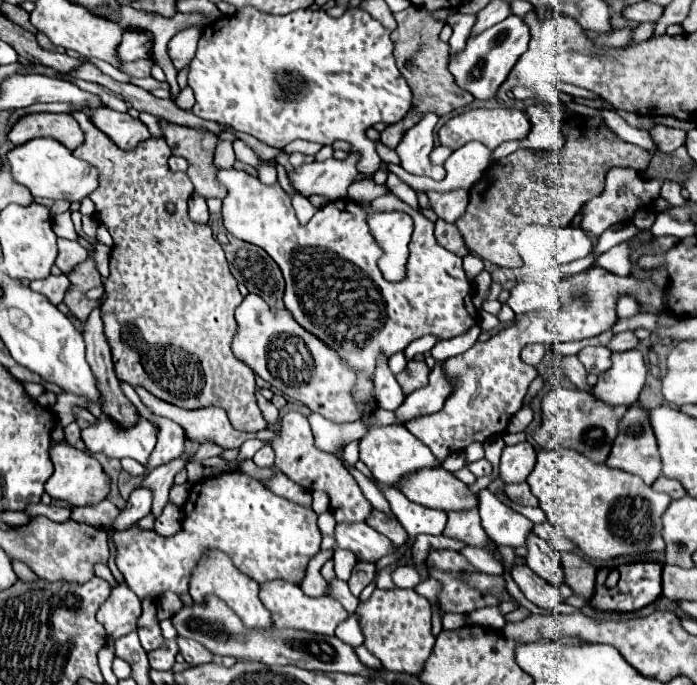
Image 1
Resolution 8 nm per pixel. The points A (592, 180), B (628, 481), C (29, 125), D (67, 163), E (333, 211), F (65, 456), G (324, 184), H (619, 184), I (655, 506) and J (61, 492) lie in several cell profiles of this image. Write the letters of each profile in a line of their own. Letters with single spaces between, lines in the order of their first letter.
A
B I
C
D
E
F J
G
H

